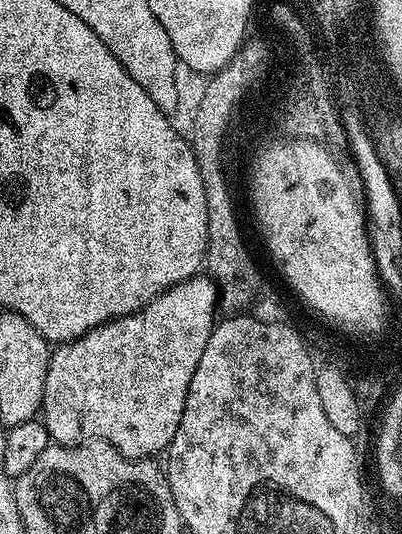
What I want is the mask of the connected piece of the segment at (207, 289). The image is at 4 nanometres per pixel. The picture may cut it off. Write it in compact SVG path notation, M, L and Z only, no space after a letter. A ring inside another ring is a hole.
M199 273L193 279L186 279L183 283L161 291L152 302L145 303L136 313L108 321L104 325L84 333L78 339L73 339L70 343L57 344L50 353L48 377L44 381L44 397L40 412L40 418L46 424L51 440L58 445L77 445L92 439L103 439L104 442L112 445L129 459L148 459L157 456L157 451L165 452L170 446L172 437L176 437L176 429L180 429L180 417L184 413L188 385L192 381L192 373L196 373L196 365L200 365L200 356L204 353L204 345L208 345L208 337L214 332L216 326L214 314L219 314L219 311L218 287L214 284L213 279Z

